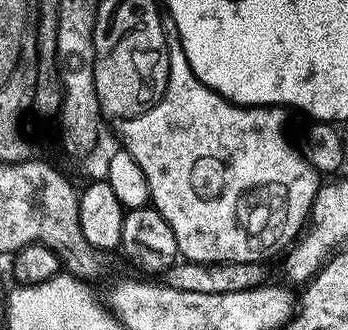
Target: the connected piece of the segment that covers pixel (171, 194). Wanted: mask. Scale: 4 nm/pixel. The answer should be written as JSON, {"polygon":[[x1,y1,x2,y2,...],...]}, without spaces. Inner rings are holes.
{"polygon":[[169,43,168,85,164,91,164,97,150,110,146,110,146,114,138,114,129,120,119,121,118,128,120,128,120,140,124,143,121,144,123,151,130,153,134,162,138,162,138,166,142,166,142,174,146,174,146,182,150,186,151,207,156,208,158,214,162,214,162,218,166,218,166,222,170,222,170,230,174,230,174,238,178,242,178,250,183,259,203,264,213,264,214,262,254,262,258,264,267,261,269,259,267,256,272,256,275,252,282,251,281,253,283,253,301,235,312,211,316,192,321,186,322,176,304,157,303,151,297,145,295,148,288,141,288,136,284,133,284,123,288,120,287,114,289,115,280,106,245,106,234,104,224,96,219,96,217,92,203,84,194,74,194,70,190,70,190,62,186,62,186,54,180,43]]}

